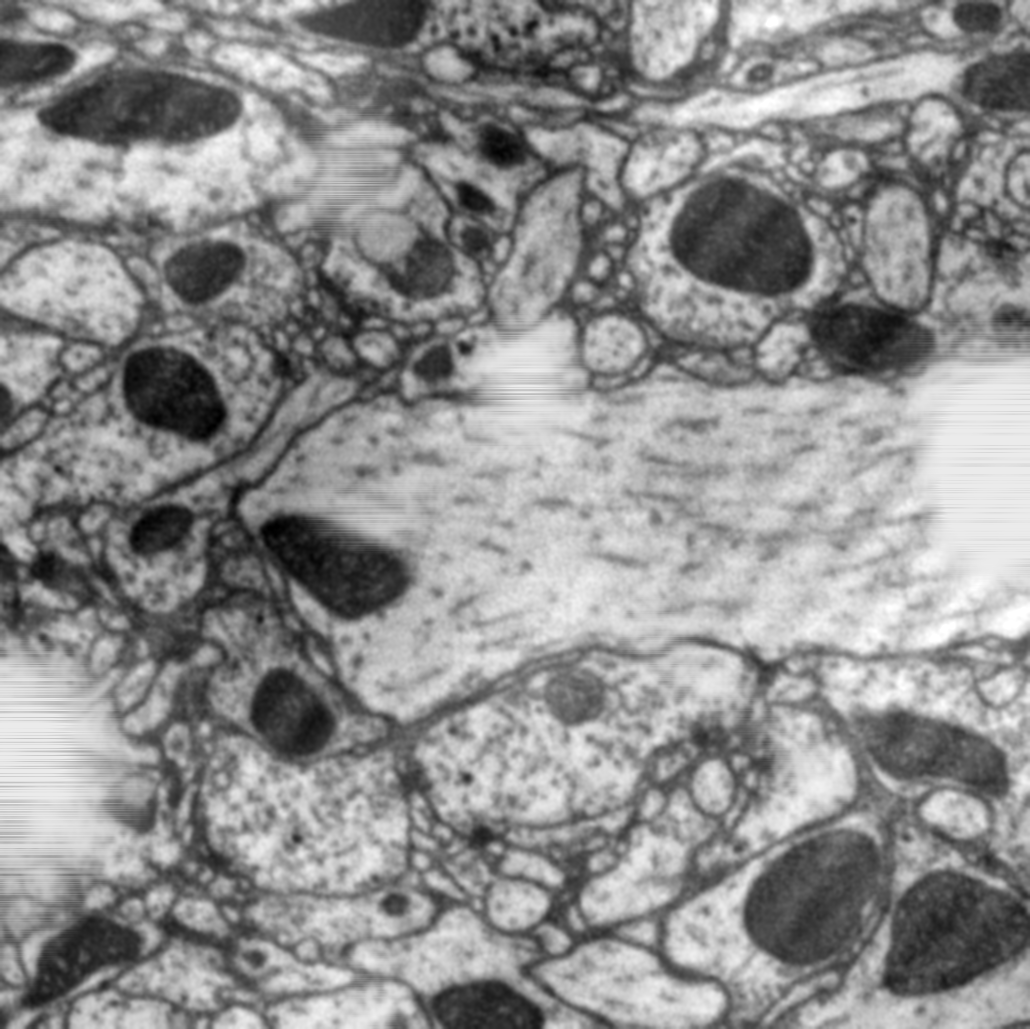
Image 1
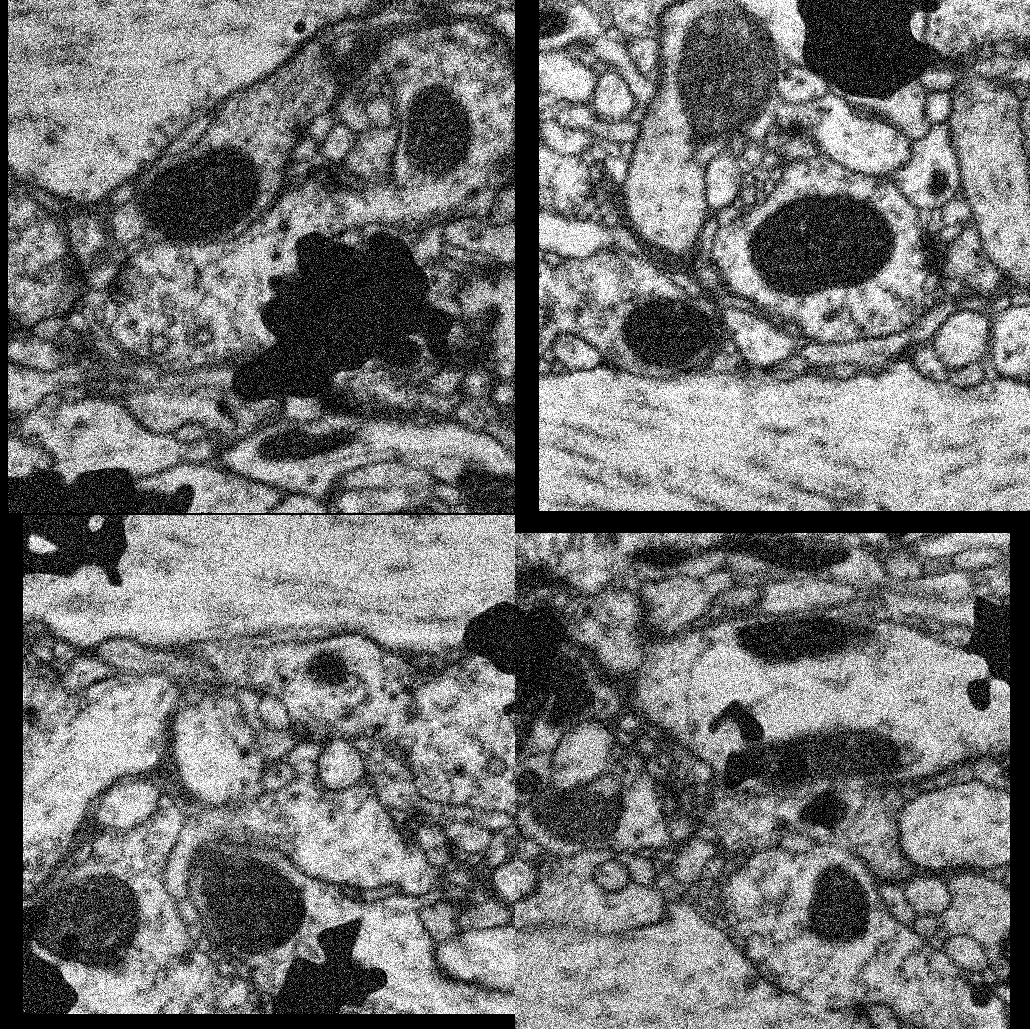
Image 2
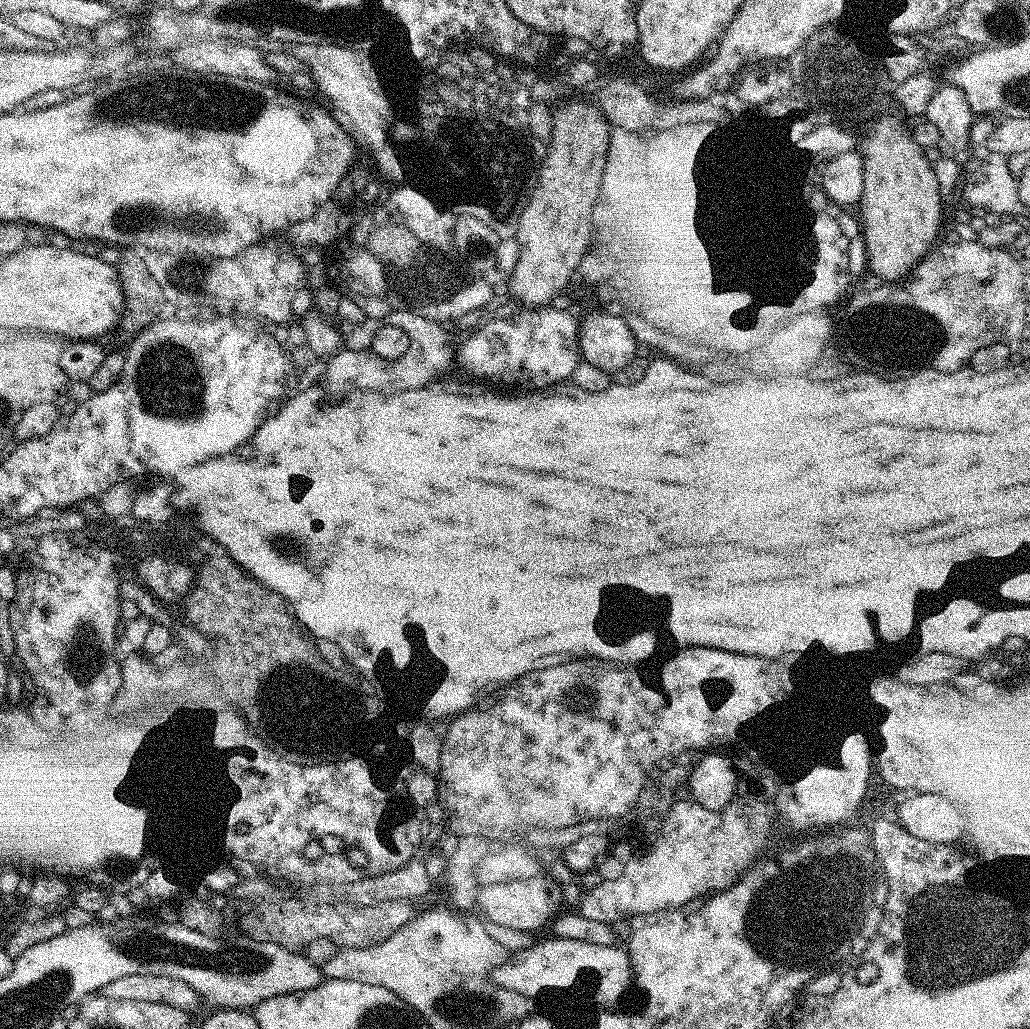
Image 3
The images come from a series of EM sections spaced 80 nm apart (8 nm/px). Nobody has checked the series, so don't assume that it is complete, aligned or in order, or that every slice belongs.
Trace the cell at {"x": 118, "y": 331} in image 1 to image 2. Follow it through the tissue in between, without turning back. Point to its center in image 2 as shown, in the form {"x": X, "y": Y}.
{"x": 967, "y": 825}

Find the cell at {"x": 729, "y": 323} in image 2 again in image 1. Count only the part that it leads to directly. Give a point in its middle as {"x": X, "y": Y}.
{"x": 777, "y": 354}

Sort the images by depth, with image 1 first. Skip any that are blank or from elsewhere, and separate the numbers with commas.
1, 3, 2

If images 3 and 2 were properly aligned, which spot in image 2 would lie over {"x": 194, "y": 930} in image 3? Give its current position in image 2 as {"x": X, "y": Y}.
{"x": 327, "y": 414}

